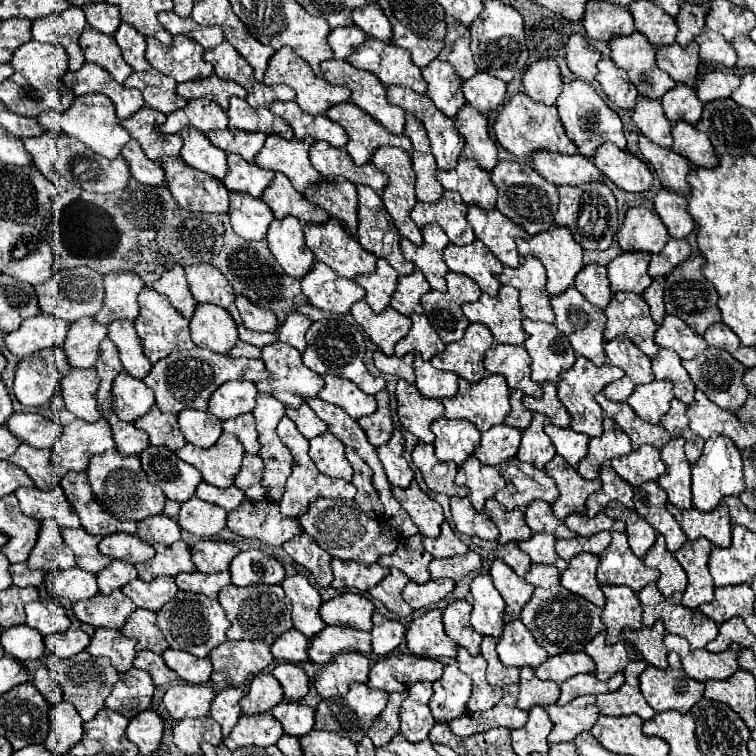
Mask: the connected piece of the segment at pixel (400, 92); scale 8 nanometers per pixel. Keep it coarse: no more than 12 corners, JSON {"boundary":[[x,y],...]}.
{"boundary":[[411,88],[387,100],[423,122],[439,170],[455,168],[465,146],[455,122]]}

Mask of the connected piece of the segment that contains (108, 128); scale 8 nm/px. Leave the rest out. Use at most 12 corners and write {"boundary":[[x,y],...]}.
{"boundary":[[103,94],[75,98],[65,112],[37,122],[81,140],[93,152],[121,156],[131,140]]}

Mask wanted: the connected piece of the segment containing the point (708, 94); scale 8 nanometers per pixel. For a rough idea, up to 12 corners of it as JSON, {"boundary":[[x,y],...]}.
{"boundary":[[713,70],[697,80],[703,104],[729,98],[737,86],[735,72]]}

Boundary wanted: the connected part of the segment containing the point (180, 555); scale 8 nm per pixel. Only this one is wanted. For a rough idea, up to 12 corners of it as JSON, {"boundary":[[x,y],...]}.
{"boundary":[[155,544],[155,556],[137,564],[141,580],[195,572],[189,546]]}

